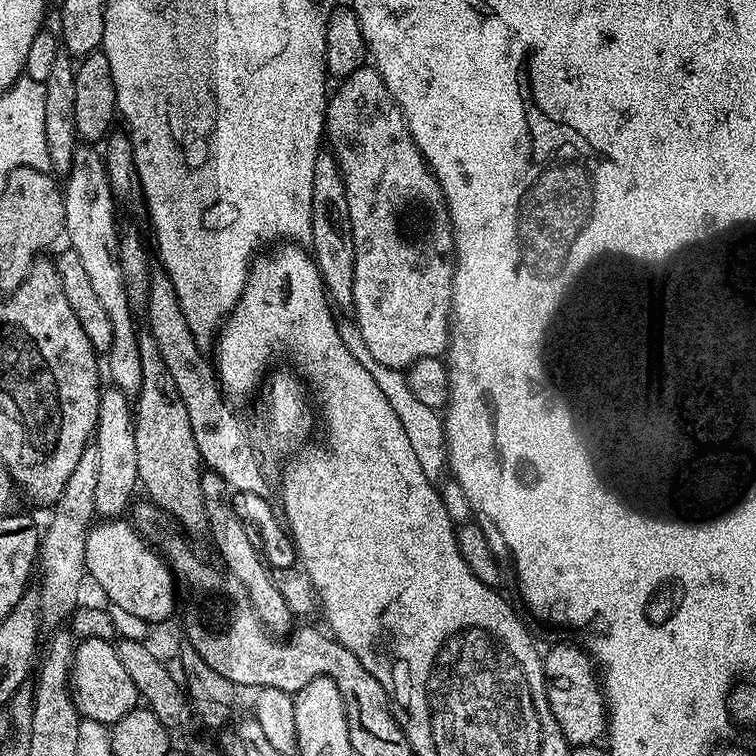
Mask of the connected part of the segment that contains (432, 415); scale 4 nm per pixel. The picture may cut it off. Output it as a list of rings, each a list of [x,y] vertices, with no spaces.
[[[345,327],[342,335],[350,354],[354,354],[354,358],[358,358],[358,362],[362,362],[366,370],[370,370],[374,382],[378,382],[378,390],[382,390],[382,394],[386,394],[386,402],[394,406],[394,414],[398,414],[398,422],[402,422],[402,430],[406,430],[406,438],[410,438],[410,446],[414,446],[414,454],[418,454],[418,462],[422,462],[422,470],[426,470],[429,480],[439,481],[438,478],[443,472],[445,475],[448,462],[448,450],[444,443],[444,421],[441,413],[435,408],[425,406],[423,402],[418,402],[418,398],[410,394],[408,381],[403,371],[387,368],[374,362],[374,358],[370,358],[370,350],[366,350],[366,342],[362,342],[357,328]]]

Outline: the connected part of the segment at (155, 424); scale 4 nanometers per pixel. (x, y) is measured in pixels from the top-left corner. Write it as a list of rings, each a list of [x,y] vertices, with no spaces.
[[[151,334],[140,336],[138,342],[138,358],[142,358],[142,386],[134,397],[134,447],[138,453],[138,478],[139,487],[151,503],[156,504],[164,513],[172,517],[185,533],[207,533],[208,519],[206,518],[206,506],[202,506],[202,482],[200,473],[202,461],[198,454],[198,446],[194,442],[194,430],[190,430],[190,414],[186,414],[186,405],[182,402],[182,394],[178,394],[178,386],[174,384],[174,378],[170,376],[170,370],[166,368],[166,362],[162,360],[162,354],[158,350],[158,342],[154,342]]]

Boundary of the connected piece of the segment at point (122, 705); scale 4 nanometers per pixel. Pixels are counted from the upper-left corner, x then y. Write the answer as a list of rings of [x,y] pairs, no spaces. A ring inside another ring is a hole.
[[[86,638],[75,645],[72,654],[70,691],[76,710],[85,720],[117,724],[122,717],[138,706],[138,693],[133,679],[126,674],[112,640]]]

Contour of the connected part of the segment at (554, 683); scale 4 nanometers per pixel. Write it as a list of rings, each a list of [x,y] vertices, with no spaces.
[[[556,644],[543,653],[546,698],[569,745],[596,744],[609,726],[609,709],[592,657],[583,647],[573,644]]]

